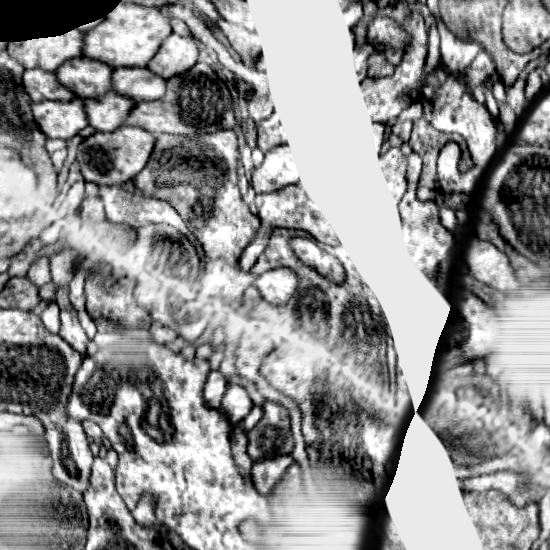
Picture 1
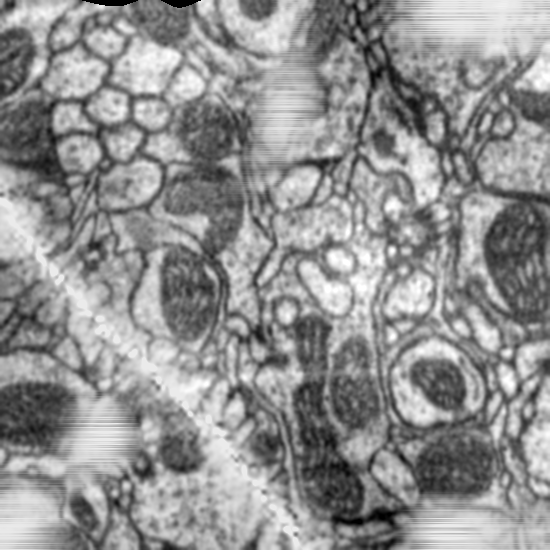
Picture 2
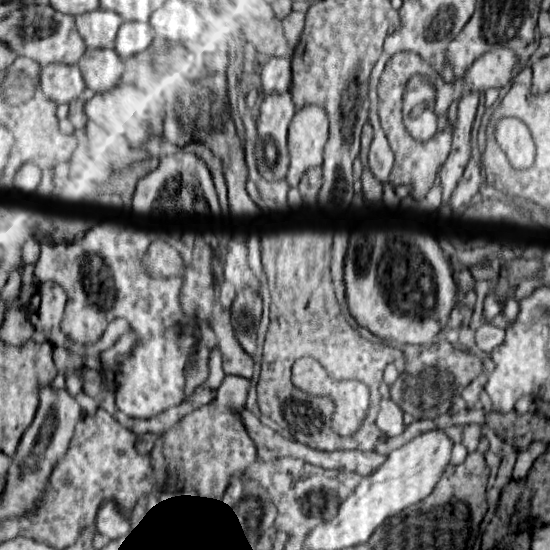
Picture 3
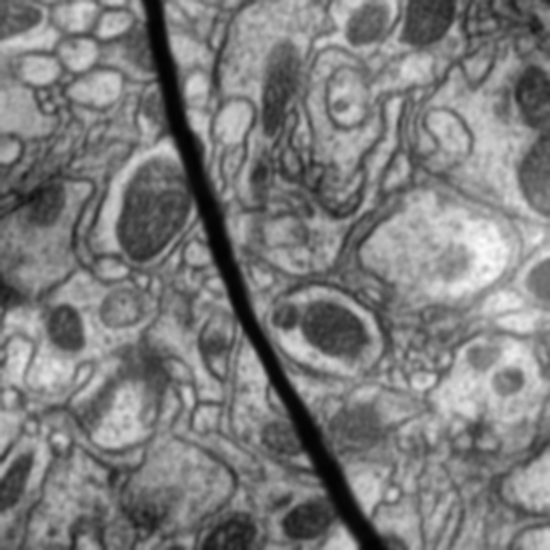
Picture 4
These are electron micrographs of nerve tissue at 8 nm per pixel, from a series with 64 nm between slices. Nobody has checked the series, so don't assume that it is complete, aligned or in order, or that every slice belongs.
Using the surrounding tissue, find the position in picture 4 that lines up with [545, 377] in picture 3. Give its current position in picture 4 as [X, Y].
[481, 416]

